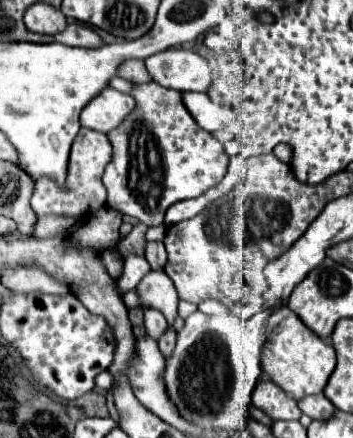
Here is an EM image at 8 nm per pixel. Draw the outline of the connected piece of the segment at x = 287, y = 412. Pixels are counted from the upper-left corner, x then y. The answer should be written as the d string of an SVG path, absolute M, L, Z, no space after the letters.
M260 379L252 393L252 403L262 409L270 419L300 419L302 411L298 401L284 393L274 381Z

